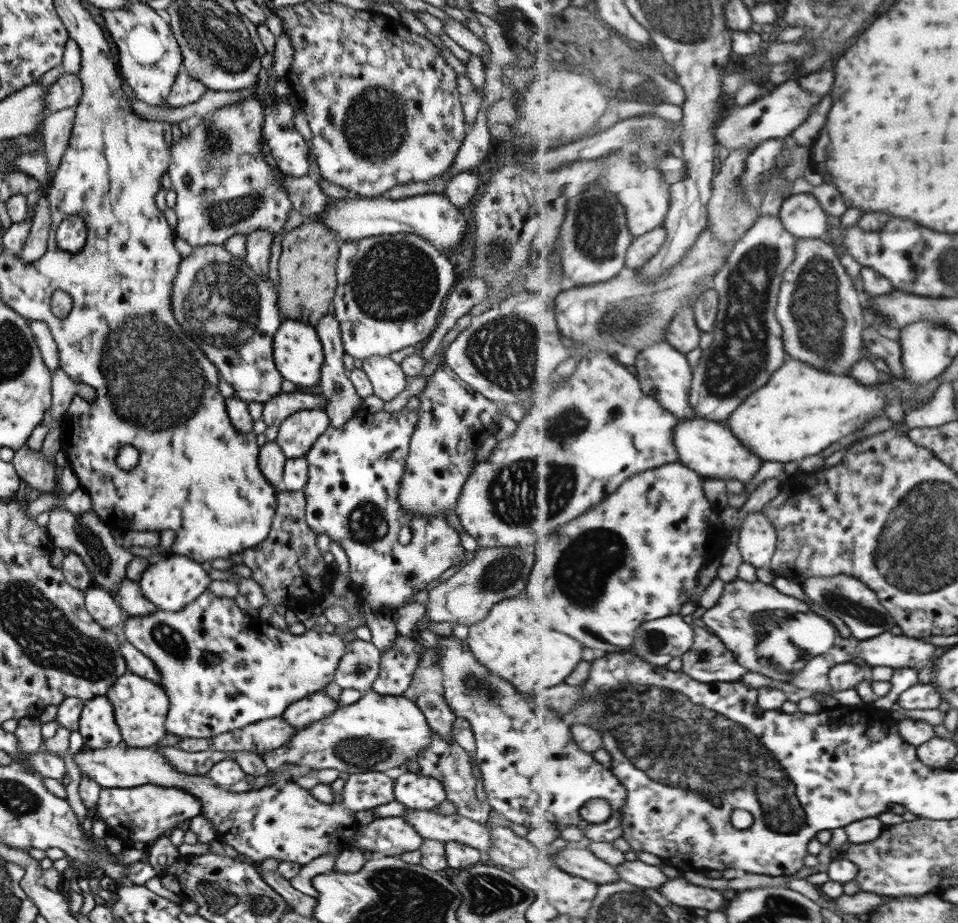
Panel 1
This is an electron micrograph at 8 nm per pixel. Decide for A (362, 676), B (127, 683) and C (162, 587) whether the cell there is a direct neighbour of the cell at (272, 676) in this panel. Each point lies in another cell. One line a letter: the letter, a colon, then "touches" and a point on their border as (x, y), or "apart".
A: touches (338, 661)
B: touches (167, 705)
C: touches (183, 606)

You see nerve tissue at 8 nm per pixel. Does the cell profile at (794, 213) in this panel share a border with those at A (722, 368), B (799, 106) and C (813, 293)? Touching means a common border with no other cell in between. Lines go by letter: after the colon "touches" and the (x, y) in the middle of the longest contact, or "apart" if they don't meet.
A: touches (786, 227)
B: apart
C: touches (811, 238)

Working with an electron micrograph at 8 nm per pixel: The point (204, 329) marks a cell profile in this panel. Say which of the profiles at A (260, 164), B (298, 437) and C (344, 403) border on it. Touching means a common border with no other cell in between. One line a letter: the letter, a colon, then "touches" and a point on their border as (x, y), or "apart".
A: touches (208, 244)
B: touches (299, 410)
C: touches (325, 400)

